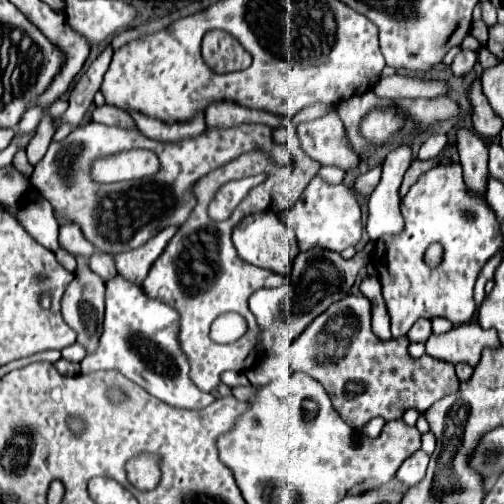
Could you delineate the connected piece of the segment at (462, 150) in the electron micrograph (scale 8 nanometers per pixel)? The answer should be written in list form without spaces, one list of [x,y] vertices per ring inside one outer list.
[[[458,128],[456,148],[464,168],[464,182],[472,192],[484,194],[488,180],[488,150],[486,142],[468,128]]]

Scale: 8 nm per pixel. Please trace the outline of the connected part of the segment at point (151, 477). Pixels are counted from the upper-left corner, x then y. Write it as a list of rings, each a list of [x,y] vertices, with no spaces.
[[[134,456],[134,460],[126,462],[126,474],[138,490],[154,490],[160,480],[158,456]]]

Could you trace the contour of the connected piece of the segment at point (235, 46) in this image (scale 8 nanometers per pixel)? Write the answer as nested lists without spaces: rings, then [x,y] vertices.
[[[212,30],[203,37],[202,57],[214,72],[220,74],[244,70],[252,62],[252,56],[240,42],[222,30]]]

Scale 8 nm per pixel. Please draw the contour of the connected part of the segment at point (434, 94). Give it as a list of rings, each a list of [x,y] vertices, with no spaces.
[[[394,74],[390,78],[380,78],[378,84],[372,88],[376,96],[380,98],[438,98],[448,92],[448,86],[444,82],[424,82],[420,78],[406,78],[400,74]]]

